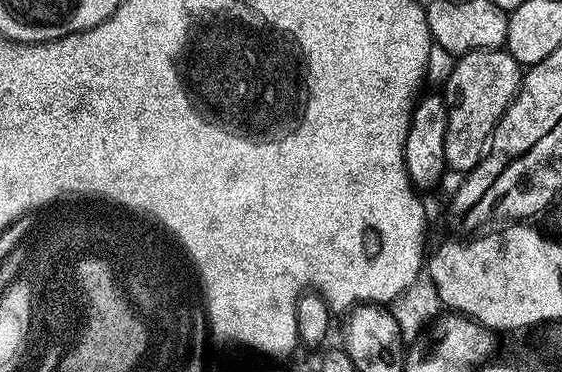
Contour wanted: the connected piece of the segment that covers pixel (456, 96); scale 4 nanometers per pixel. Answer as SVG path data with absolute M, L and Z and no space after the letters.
M503 48L475 49L457 61L460 62L449 71L448 82L442 88L448 109L444 164L459 175L466 175L483 159L496 124L520 92L522 67Z

